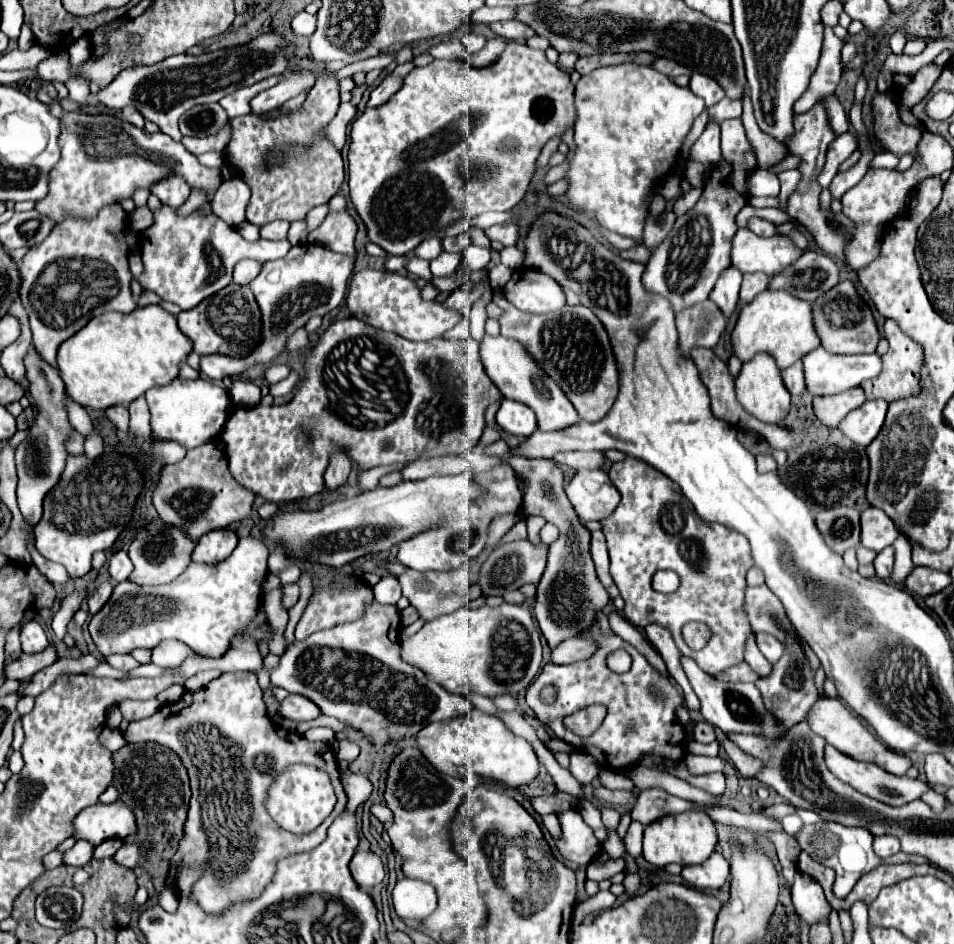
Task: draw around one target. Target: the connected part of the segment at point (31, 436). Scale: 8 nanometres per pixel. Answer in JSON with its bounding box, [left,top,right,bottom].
[15,346,73,524]

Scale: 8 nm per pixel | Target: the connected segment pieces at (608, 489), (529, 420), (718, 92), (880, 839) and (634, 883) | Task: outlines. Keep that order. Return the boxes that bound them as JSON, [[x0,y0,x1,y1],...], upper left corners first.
[[565,470,619,520],[497,398,537,438],[689,74,725,108],[873,836,901,858],[623,874,641,898]]

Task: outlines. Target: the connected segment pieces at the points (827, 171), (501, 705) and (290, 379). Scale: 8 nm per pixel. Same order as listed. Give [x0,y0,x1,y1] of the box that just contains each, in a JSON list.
[[817,132,857,188],[493,694,517,712],[269,370,300,397]]

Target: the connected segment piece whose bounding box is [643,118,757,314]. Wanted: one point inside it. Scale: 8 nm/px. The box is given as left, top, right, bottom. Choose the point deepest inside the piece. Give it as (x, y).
(685, 269)

